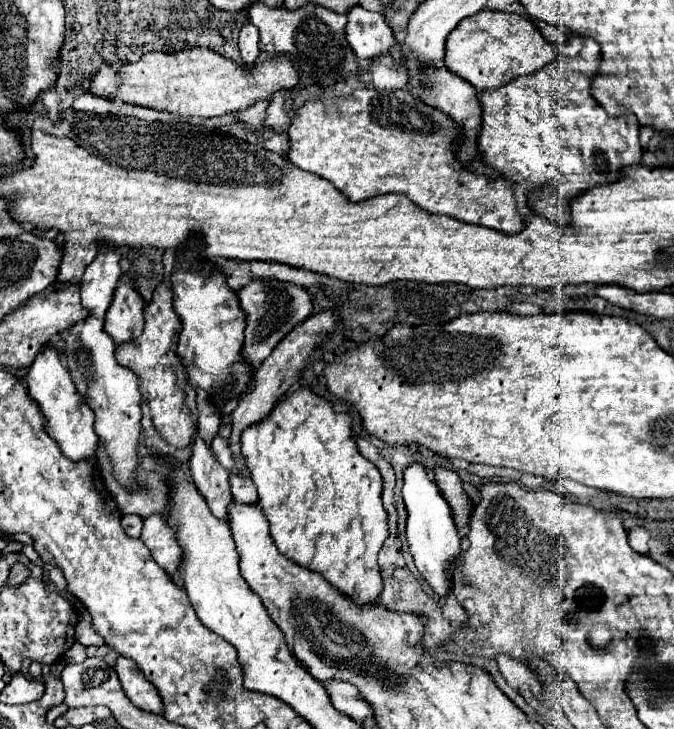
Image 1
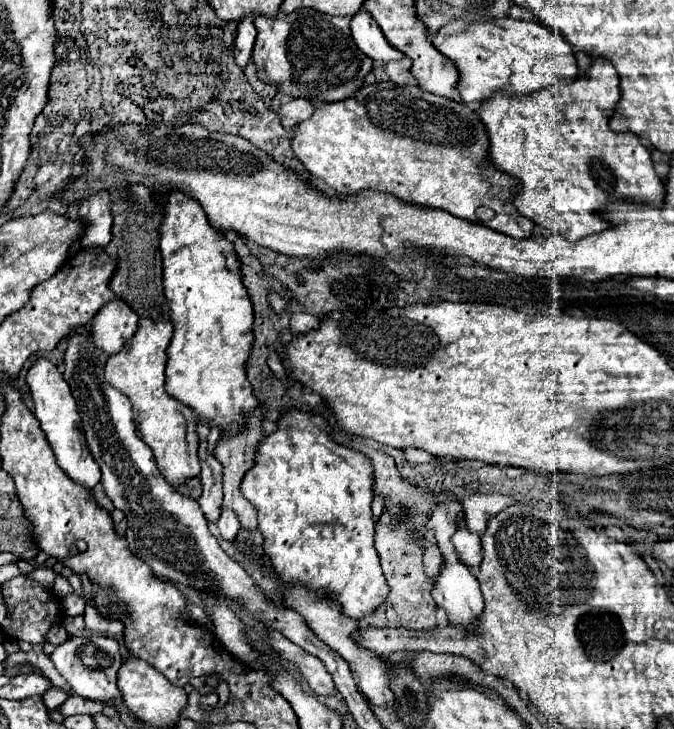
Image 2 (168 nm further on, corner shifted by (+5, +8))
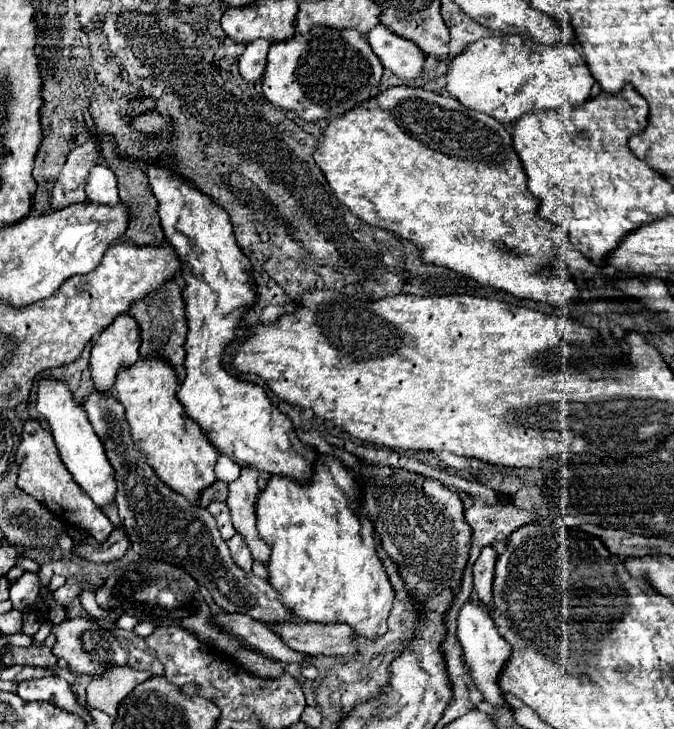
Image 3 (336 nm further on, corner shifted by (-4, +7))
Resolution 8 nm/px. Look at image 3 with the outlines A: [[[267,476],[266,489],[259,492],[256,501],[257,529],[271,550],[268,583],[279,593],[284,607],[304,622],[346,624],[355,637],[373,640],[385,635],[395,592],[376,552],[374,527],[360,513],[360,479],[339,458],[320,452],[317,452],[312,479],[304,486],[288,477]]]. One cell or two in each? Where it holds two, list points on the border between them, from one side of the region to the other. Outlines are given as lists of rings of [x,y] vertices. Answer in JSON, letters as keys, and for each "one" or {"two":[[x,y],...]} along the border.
{"A":"one"}

